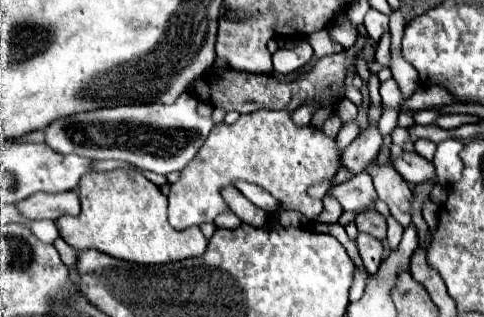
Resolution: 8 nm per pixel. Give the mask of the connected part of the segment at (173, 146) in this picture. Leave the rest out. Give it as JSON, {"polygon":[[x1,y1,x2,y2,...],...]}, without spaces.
{"polygon":[[189,92,181,94,173,104,135,104,99,108,79,112,51,122,45,132,45,142,61,154,83,154,95,160,125,160,139,170,151,170,167,176,169,172,183,170,199,152,215,126,211,116,197,112,197,98]]}

